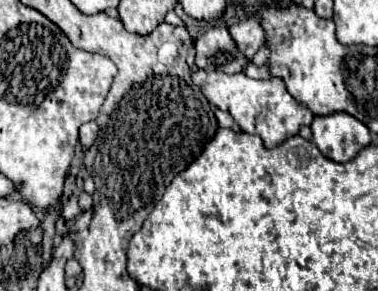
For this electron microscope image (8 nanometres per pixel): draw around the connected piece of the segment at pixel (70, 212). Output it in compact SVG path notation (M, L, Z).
M72 195L72 197L66 201L66 205L62 207L62 217L64 217L66 221L70 221L70 219L74 219L78 213L80 213L80 207L78 207L78 195Z

